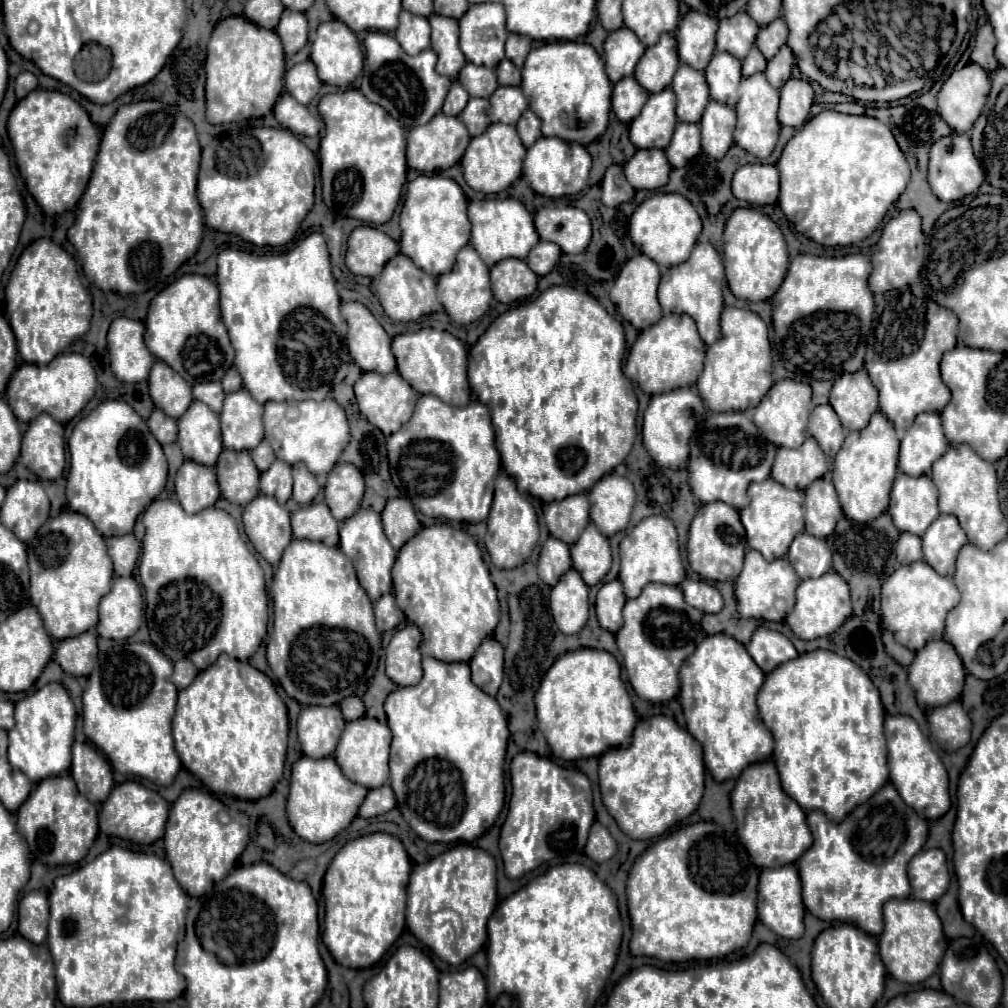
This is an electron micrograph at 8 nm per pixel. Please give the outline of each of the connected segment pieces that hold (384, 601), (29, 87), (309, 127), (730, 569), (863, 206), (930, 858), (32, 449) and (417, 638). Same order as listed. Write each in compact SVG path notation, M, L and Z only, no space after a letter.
M384 594L376 604L374 604L374 612L376 612L376 626L380 632L392 630L400 624L402 620L402 610L396 606L394 602L394 594Z
M32 72L18 74L18 78L16 78L16 96L18 96L18 100L22 100L28 92L32 92L36 88L38 88L38 80Z
M282 94L274 106L274 116L282 128L298 136L318 136L320 120L316 120L306 106L296 102L290 94Z
M726 502L702 504L690 524L688 538L688 562L694 572L706 580L736 580L742 570L746 532L740 522L740 514Z
M834 110L820 112L806 122L784 146L776 164L780 170L780 208L784 216L806 238L824 246L848 246L868 238L886 216L888 208L906 190L910 168L906 156L894 142L890 126L868 116L850 116Z
M940 848L918 852L908 864L908 878L914 898L926 902L938 900L950 882L944 852Z
M48 414L32 420L22 438L20 462L40 480L60 478L66 466L64 426Z
M408 624L398 630L386 648L386 676L398 686L414 686L422 680L422 632L418 626Z

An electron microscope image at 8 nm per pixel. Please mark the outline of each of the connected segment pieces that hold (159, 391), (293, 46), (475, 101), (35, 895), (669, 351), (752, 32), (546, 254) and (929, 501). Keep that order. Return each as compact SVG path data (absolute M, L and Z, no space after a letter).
M160 360L152 366L148 384L156 408L164 410L172 418L180 418L194 400L192 386L178 372L174 372Z
M284 10L282 22L278 22L276 32L282 40L286 56L292 56L298 50L302 50L308 42L308 20L304 14L298 14L294 10Z
M470 98L466 110L462 110L460 118L466 124L470 136L478 136L490 126L488 108L490 108L490 102L486 98Z
M34 890L26 894L18 904L18 932L34 944L46 940L48 928L48 894Z
M688 314L662 316L654 326L640 332L624 364L624 374L648 396L664 394L696 382L704 366L704 352L706 344L702 342L696 324Z
M744 10L734 14L732 18L722 18L716 34L716 48L744 60L756 40L758 30L758 24Z
M538 242L538 246L534 246L534 250L530 250L526 262L538 276L546 276L556 266L560 254L562 254L562 250L558 244Z
M898 472L892 486L888 512L900 532L922 536L940 514L934 482L928 476L914 478Z

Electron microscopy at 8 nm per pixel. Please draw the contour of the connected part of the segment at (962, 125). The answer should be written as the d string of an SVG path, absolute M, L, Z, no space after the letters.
M968 64L962 70L952 72L938 92L938 114L946 118L946 124L954 132L964 134L972 130L974 122L982 114L990 92L990 78L978 64Z

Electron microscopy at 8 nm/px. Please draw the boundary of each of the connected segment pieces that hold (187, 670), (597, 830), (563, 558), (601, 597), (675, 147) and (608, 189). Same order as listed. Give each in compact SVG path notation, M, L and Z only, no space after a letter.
M178 660L178 662L174 662L174 674L172 674L172 682L174 682L174 686L178 688L178 690L184 690L186 686L190 686L192 684L192 680L196 678L196 674L198 674L198 670L196 670L196 666L190 662L190 660Z
M594 822L586 844L586 856L594 862L604 862L604 860L610 860L614 854L616 854L614 838L600 822Z
M548 538L540 550L538 558L538 576L548 586L554 586L562 574L572 568L570 560L570 546L558 538Z
M612 580L606 582L598 596L596 596L596 614L598 614L598 622L604 630L616 634L622 626L622 608L624 608L626 596L622 590L620 580Z
M678 122L674 130L674 138L670 146L666 148L666 158L674 168L686 166L688 160L700 154L700 142L698 142L698 124Z
M612 164L606 170L600 186L602 186L602 204L608 208L620 206L620 204L632 200L636 194L636 190L626 182L626 176L624 176L624 170L620 164Z

